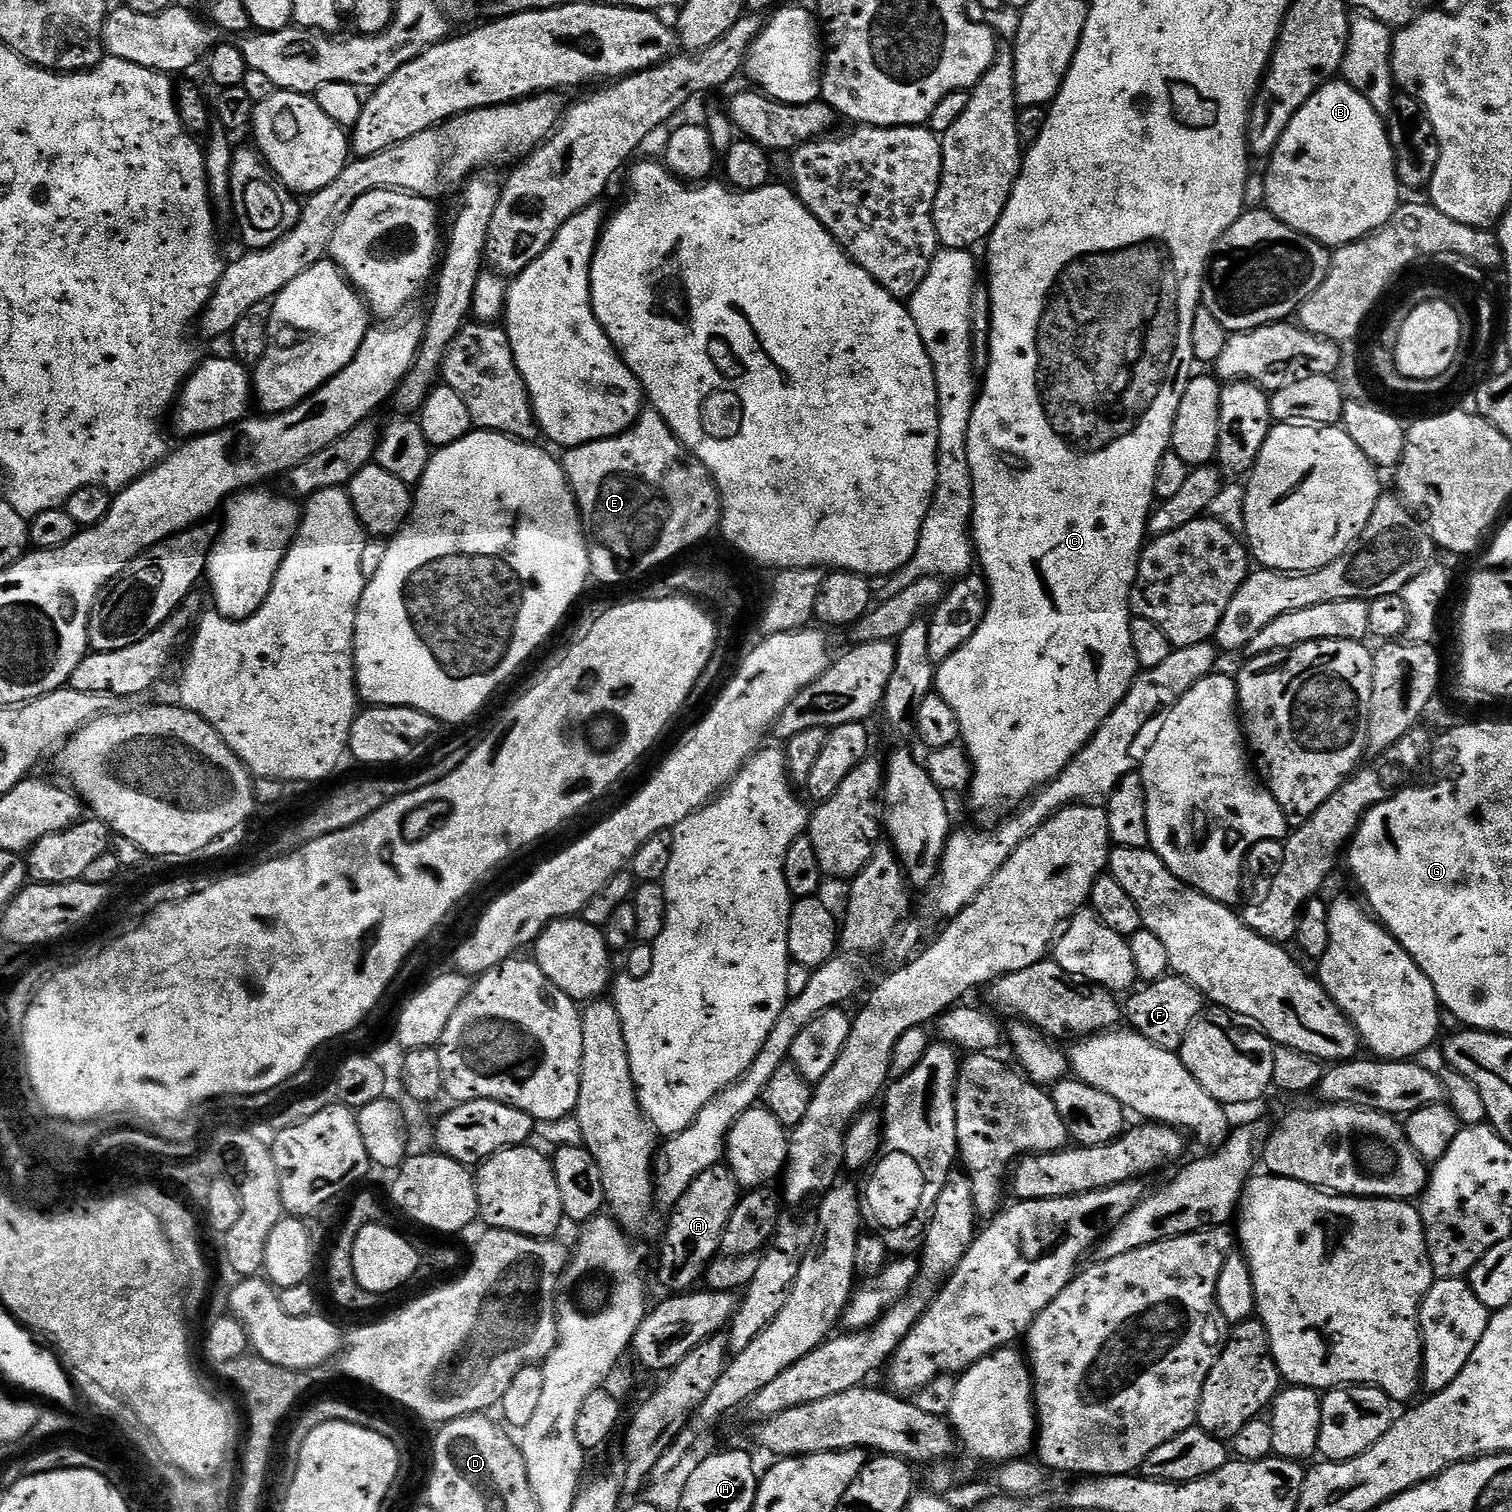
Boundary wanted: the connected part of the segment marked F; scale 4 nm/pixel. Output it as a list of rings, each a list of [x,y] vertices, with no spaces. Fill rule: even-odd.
[[[1169,974],[1163,980],[1153,981],[1144,986],[1141,992],[1135,992],[1127,997],[1128,1005],[1126,1002],[1122,1008],[1126,1020],[1132,1023],[1129,1024],[1131,1031],[1142,1034],[1142,1038],[1154,1042],[1154,1046],[1162,1046],[1162,1050],[1179,1053],[1196,1021],[1205,1015],[1204,995],[1193,984],[1175,974]]]

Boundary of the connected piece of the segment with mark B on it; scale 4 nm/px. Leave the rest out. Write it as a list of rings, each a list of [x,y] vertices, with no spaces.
[[[1340,78],[1325,82],[1300,107],[1272,149],[1268,162],[1264,178],[1264,204],[1267,211],[1286,226],[1314,238],[1332,250],[1344,244],[1352,244],[1384,227],[1402,203],[1400,179],[1396,176],[1396,151],[1392,149],[1388,137],[1385,117],[1376,112],[1374,106],[1370,106],[1370,102],[1358,94],[1358,90]]]

